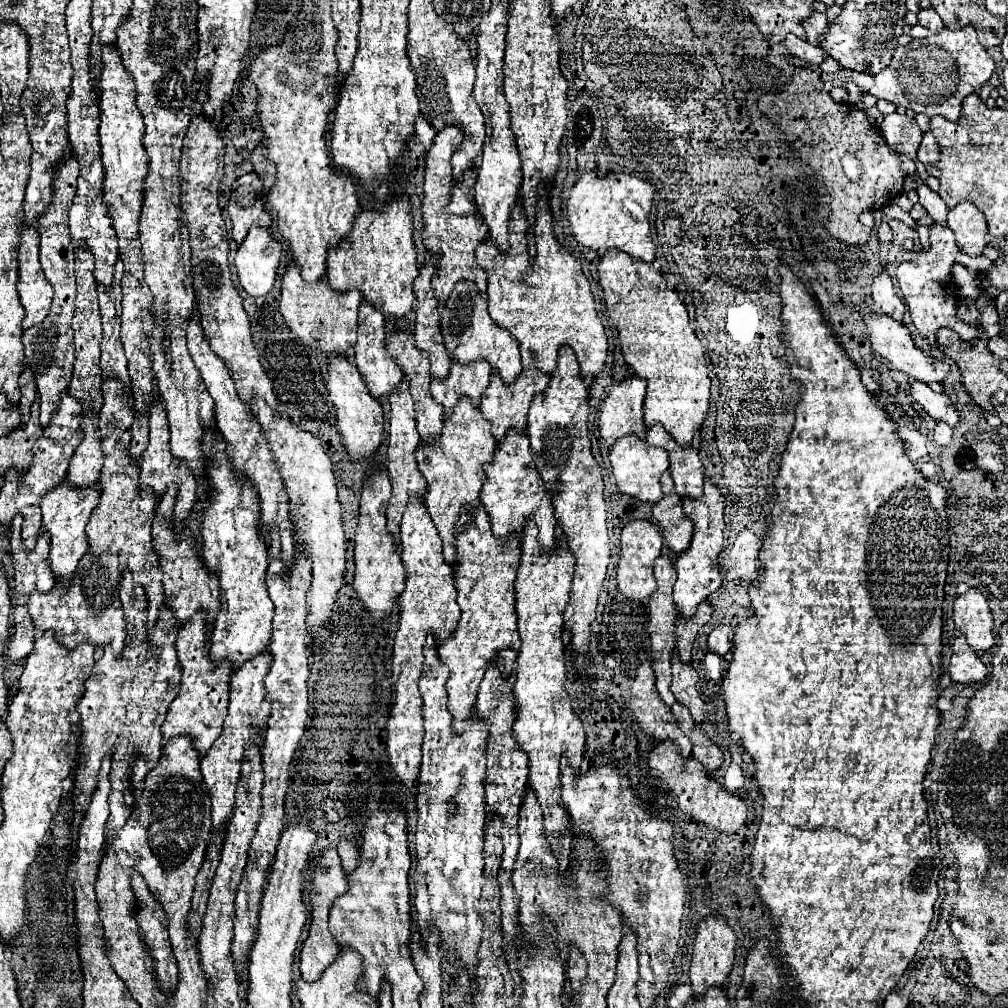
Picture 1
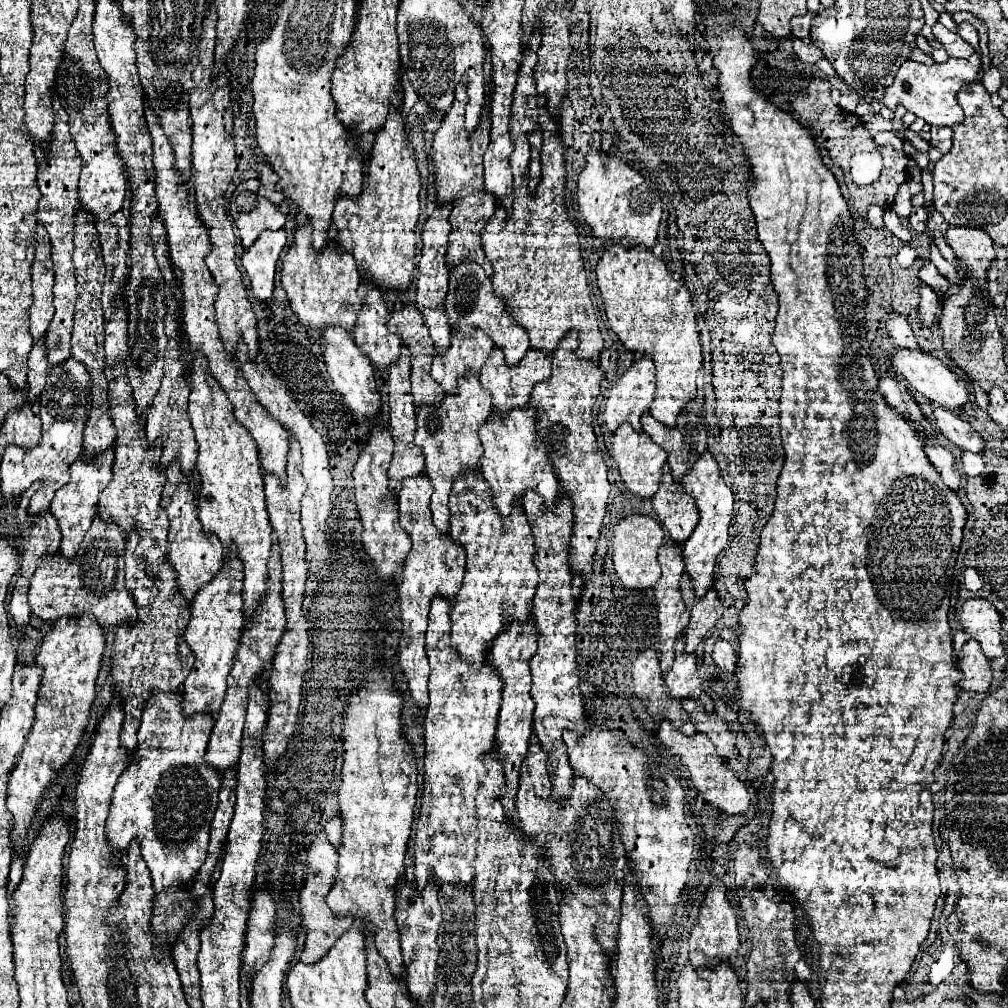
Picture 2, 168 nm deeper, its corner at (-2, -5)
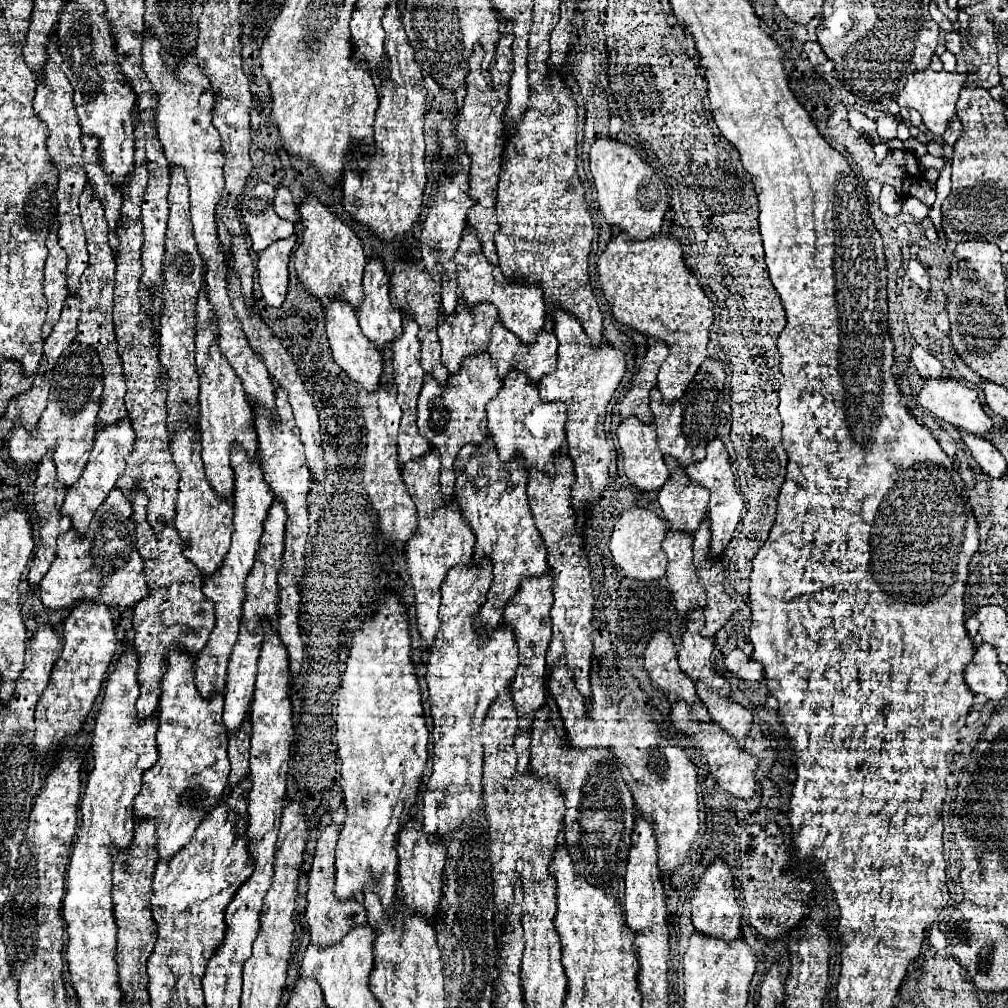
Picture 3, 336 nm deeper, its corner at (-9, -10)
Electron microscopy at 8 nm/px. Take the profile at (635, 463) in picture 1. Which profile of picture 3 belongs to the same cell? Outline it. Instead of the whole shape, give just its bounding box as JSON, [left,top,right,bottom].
[616,417,670,491]

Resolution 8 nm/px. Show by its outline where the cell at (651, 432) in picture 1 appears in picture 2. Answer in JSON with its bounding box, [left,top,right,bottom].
[641,400,707,482]

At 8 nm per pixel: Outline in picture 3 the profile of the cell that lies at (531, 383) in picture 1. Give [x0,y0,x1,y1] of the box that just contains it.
[488,321,558,383]

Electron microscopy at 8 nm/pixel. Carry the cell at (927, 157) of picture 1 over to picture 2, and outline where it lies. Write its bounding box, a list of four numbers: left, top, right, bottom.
[931,128,951,154]

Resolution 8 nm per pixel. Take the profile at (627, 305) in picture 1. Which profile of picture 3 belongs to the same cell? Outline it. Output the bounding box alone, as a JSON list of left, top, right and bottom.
[598,233,714,403]

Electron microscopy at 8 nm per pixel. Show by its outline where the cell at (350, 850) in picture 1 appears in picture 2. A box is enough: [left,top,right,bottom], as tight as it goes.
[325,818,343,848]

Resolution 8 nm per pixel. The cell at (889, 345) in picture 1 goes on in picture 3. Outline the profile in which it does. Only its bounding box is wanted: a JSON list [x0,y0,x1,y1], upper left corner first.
[918,379,992,437]

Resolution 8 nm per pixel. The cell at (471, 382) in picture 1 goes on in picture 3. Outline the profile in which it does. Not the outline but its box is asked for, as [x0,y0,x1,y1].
[438,303,496,373]

